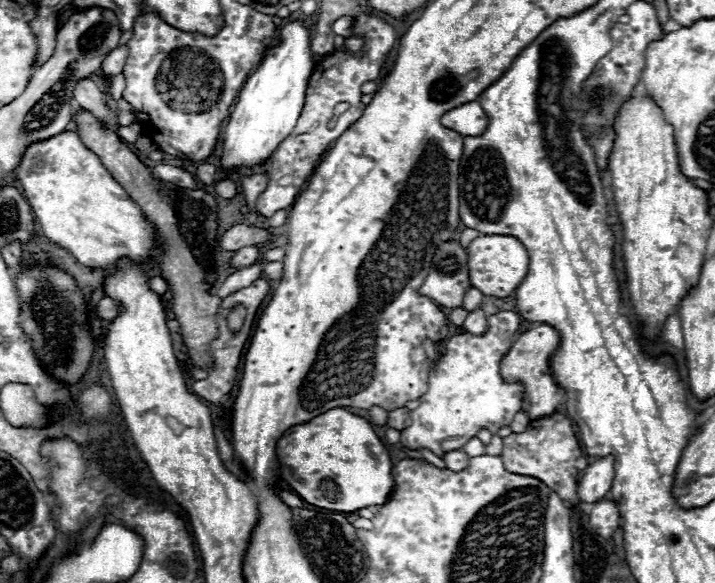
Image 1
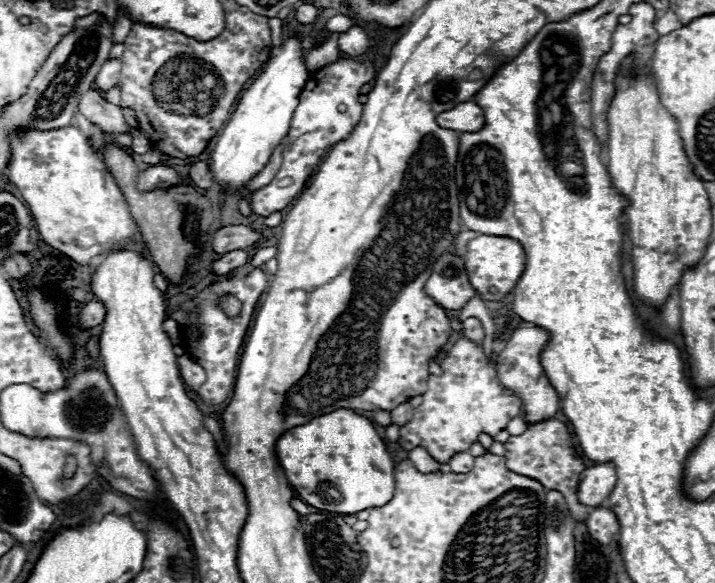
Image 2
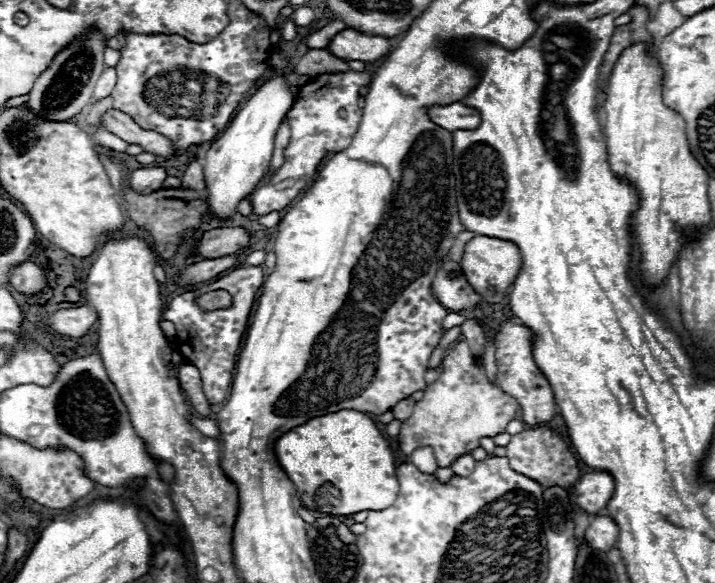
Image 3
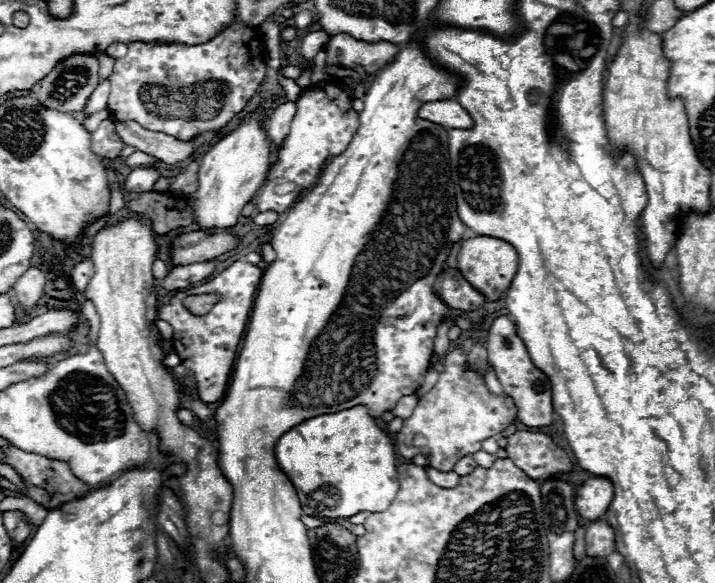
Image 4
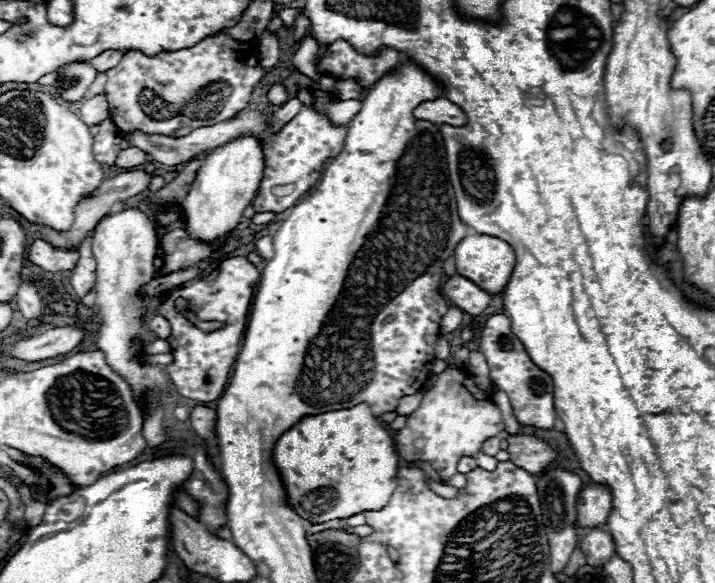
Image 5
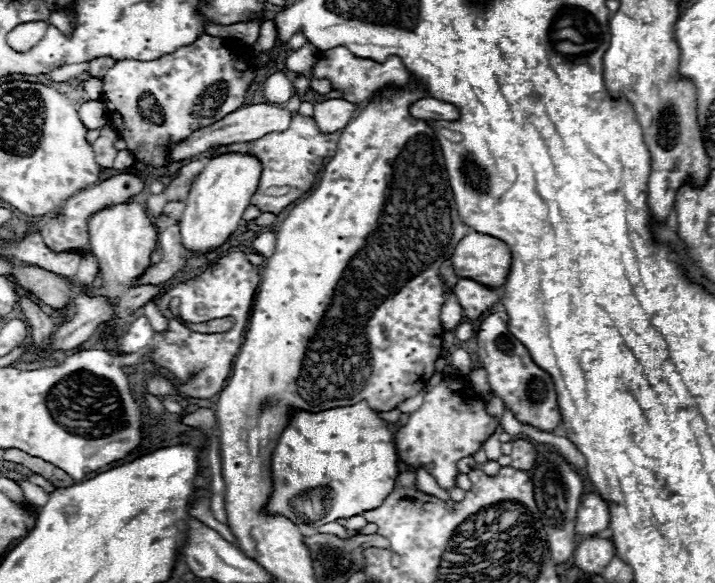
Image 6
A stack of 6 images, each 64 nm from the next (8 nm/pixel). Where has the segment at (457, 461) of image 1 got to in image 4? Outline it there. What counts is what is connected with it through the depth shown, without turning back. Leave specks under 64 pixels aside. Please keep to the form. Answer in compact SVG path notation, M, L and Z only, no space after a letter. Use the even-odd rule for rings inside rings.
M464 456L464 458L460 458L460 460L454 464L454 472L456 472L458 476L470 474L474 468L476 468L476 462L474 462L472 456Z

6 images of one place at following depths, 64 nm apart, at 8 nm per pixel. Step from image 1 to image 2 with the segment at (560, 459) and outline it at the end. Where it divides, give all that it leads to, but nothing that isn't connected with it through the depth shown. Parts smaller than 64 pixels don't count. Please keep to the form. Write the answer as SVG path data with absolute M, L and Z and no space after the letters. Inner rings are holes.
M544 420L544 422L536 422L530 424L528 430L520 436L510 436L508 442L504 442L504 458L506 458L506 468L510 472L528 476L538 480L546 490L558 490L562 492L568 510L572 512L572 516L576 520L586 520L588 518L588 510L578 502L576 498L576 486L580 480L580 472L586 468L582 458L578 456L572 436L568 432L568 426L560 420Z

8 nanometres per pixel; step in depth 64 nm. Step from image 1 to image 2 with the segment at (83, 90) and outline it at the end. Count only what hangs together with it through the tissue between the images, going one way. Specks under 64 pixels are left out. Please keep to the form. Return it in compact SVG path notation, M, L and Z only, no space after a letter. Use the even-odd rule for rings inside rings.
M90 88L80 98L80 112L94 124L98 124L104 132L130 132L122 112L118 106L106 102L96 88Z

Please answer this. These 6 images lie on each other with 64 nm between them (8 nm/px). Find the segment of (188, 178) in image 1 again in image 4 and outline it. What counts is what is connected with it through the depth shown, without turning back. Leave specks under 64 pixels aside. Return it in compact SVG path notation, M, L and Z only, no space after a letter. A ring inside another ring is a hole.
M134 168L126 180L124 180L124 188L126 190L132 190L136 194L144 194L144 192L152 192L154 190L154 184L158 182L160 178L160 172L156 168Z

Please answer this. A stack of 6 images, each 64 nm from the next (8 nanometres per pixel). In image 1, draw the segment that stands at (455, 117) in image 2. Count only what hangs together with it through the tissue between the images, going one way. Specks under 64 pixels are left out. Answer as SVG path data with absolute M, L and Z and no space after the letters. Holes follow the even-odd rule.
M470 102L446 112L442 116L442 124L460 132L462 136L480 136L488 126L488 116L480 102Z

